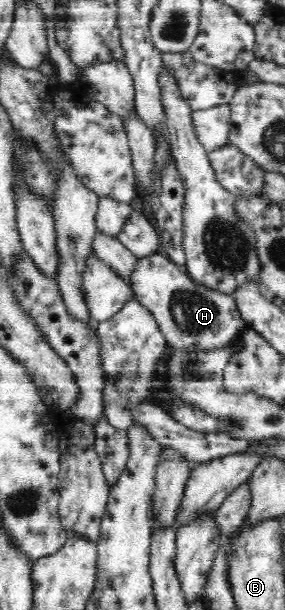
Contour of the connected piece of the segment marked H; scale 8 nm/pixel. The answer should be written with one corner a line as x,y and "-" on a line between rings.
161,249
149,256
138,257
135,266
128,276
128,284
132,287
132,292
134,293
134,298
138,299
146,308
152,311
152,314
156,317
158,321
160,330
165,334
168,342
168,349
173,348
194,348
194,346
200,346
201,348
212,348
212,346
224,346
232,339
232,336
238,334
243,327
245,327
245,320
242,318
241,312
239,311
236,297
231,297
228,295
220,294
216,291
210,290
202,285
197,285
193,280
187,275
185,271
180,269
176,264
173,264
168,258
166,258

